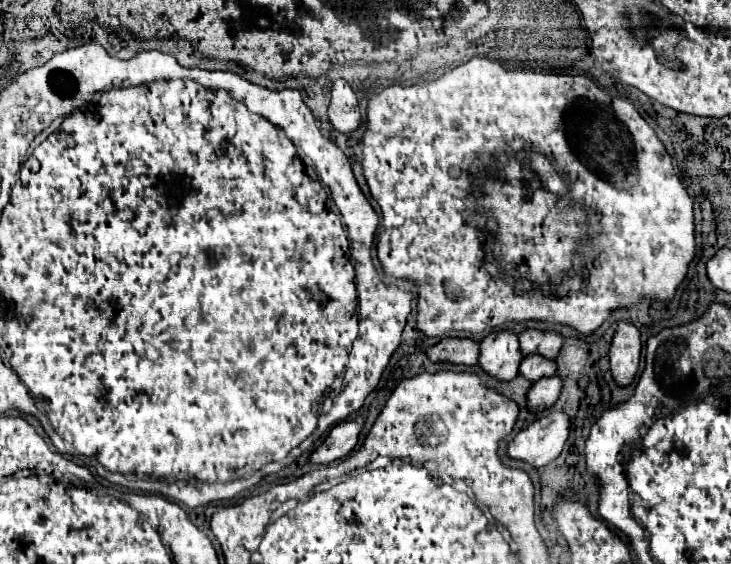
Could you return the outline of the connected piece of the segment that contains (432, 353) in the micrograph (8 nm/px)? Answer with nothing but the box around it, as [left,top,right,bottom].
[426,337,480,365]

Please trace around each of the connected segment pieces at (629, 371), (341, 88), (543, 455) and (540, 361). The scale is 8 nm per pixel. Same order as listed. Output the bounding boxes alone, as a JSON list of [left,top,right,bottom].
[[610,321,642,385],[328,79,362,133],[508,411,570,467],[520,355,556,381]]

